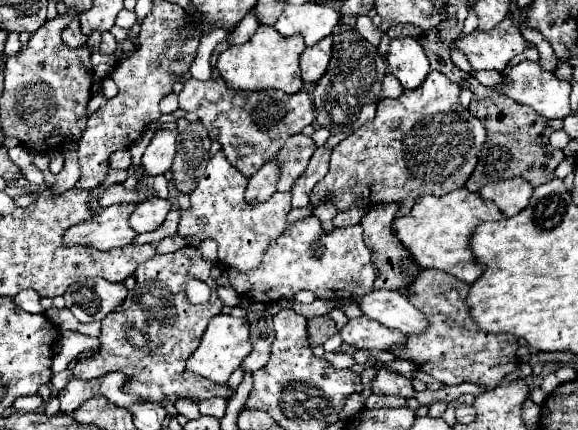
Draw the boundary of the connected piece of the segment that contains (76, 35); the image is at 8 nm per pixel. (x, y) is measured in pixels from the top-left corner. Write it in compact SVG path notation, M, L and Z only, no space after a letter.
M74 16L74 18L70 20L70 26L66 26L66 32L62 32L62 40L64 40L66 44L70 44L72 48L86 44L88 36L84 36L84 34L82 34L80 24L78 24L78 16Z

